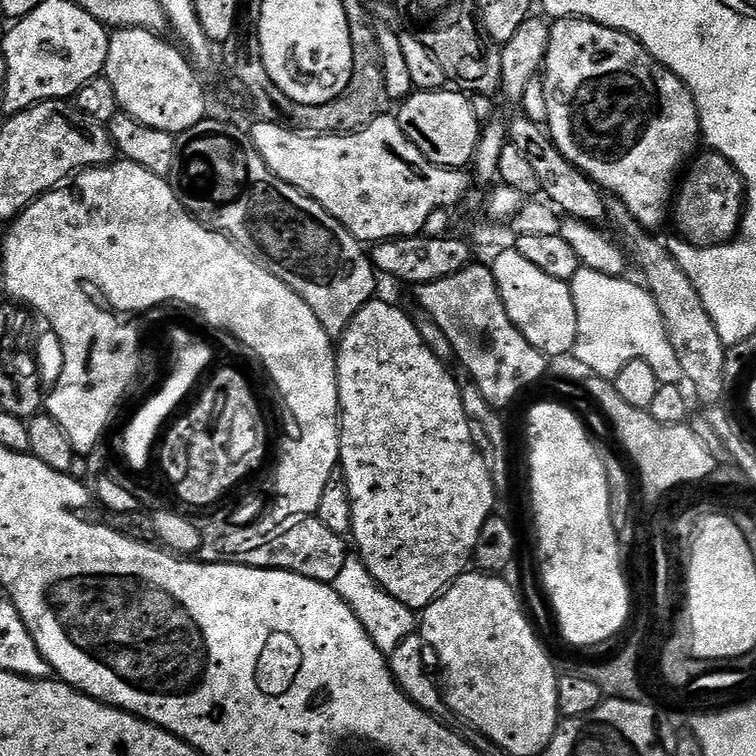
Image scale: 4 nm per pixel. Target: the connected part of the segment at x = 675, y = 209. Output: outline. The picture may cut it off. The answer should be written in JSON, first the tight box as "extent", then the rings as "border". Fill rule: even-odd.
{"extent":[670,151,742,246],"border":[[[705,151],[705,156],[700,156],[683,173],[678,187],[674,192],[674,199],[670,204],[670,220],[676,223],[676,228],[681,232],[685,241],[691,242],[697,246],[707,246],[710,244],[719,244],[729,240],[734,236],[740,226],[742,215],[742,181],[740,175],[736,173],[735,168],[729,164],[728,159],[719,156],[717,152]]]}

